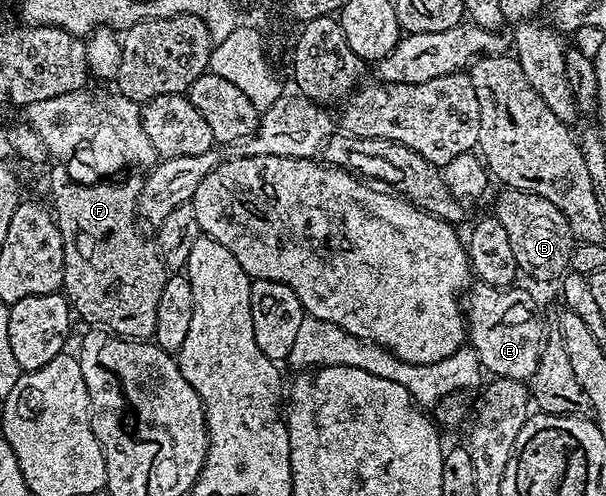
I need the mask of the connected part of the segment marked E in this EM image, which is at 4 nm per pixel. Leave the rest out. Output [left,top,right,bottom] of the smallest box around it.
[462,282,546,381]

